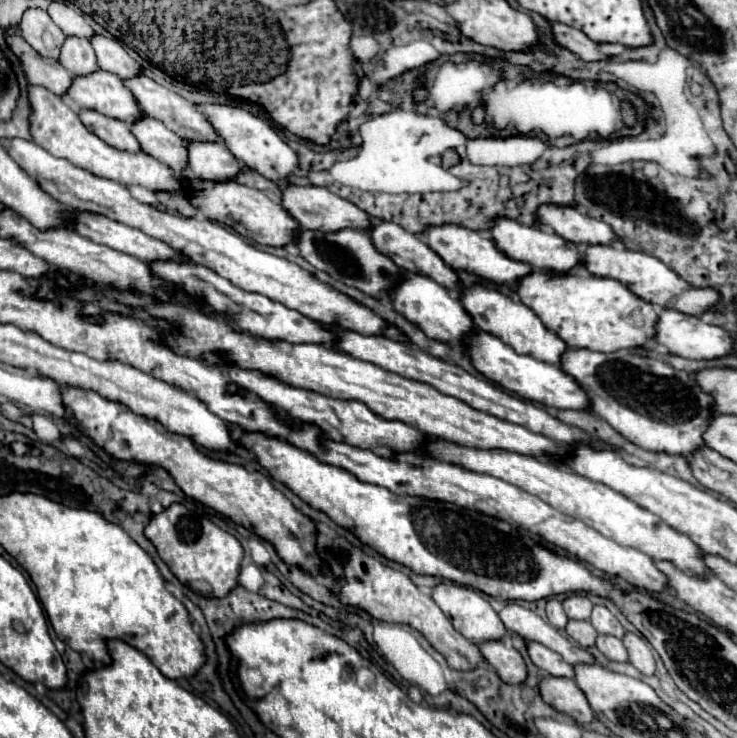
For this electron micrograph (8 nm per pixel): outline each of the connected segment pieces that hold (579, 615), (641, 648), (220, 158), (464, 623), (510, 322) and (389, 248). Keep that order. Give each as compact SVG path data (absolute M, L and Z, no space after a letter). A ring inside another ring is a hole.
M569 596L563 602L563 608L571 620L589 620L593 604L585 596Z
M627 632L623 638L623 644L629 652L629 662L643 674L643 676L653 676L655 674L655 658L653 658L653 648L647 640L635 636L633 632Z
M187 140L185 148L189 154L189 170L195 174L195 178L223 182L223 178L235 178L241 170L241 162L237 162L237 158L227 150L223 140Z
M439 582L433 588L433 600L435 604L443 610L443 614L447 614L447 618L451 618L453 626L457 632L461 632L467 640L471 642L485 642L485 640L497 640L501 638L507 630L503 626L503 622L499 622L497 612L489 606L489 602L485 598L479 596L479 592L475 592L473 588L467 586L459 586L455 582Z
M473 284L469 288L459 290L459 302L465 308L465 312L471 316L475 328L497 336L499 340L509 344L519 354L527 354L527 356L533 356L533 358L537 358L541 362L557 366L559 356L563 354L563 350L567 350L565 342L561 338L557 338L555 332L547 330L531 308L523 306L521 302L511 300L509 296L505 296L505 294L497 292L497 290L485 288L483 284Z
M377 222L371 226L369 230L369 238L373 242L373 246L387 258L391 258L401 270L409 270L409 272L415 272L415 274L421 274L421 276L427 276L427 278L433 278L435 282L439 282L441 286L445 288L455 288L457 286L457 274L453 268L449 268L429 246L427 242L421 238L415 238L413 234L409 234L407 230L403 230L401 226L393 224L393 222Z

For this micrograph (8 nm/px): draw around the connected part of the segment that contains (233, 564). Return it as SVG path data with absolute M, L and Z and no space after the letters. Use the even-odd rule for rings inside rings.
M173 504L153 516L145 528L145 536L157 548L161 560L171 568L177 580L204 596L223 598L237 586L243 548L239 540L207 518L193 516L183 504Z

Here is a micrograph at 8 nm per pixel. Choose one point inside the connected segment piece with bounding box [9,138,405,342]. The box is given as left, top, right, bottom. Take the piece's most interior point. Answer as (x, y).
(206, 243)

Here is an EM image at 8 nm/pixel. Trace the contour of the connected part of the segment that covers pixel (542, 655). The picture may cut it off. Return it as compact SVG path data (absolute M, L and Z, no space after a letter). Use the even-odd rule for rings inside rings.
M525 640L525 644L527 644L527 654L529 654L531 662L539 670L543 670L543 672L547 672L551 676L565 676L565 678L573 678L575 676L573 666L567 664L557 652L549 650L543 644L533 642L533 640Z

